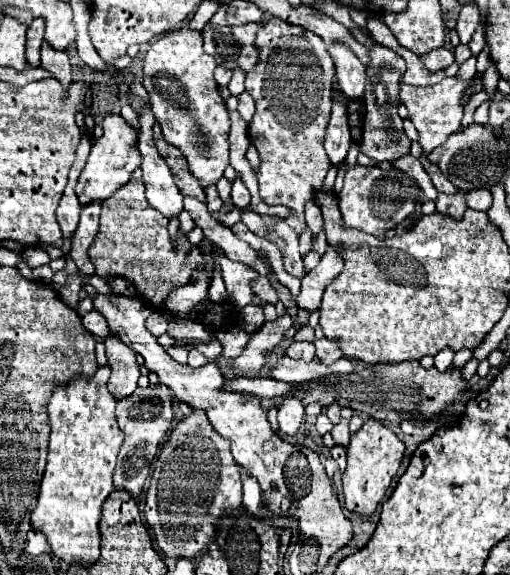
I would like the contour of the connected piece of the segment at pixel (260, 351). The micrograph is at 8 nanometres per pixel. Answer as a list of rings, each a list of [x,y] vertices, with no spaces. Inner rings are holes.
[[[284,311],[284,315],[280,315],[276,321],[266,321],[258,331],[250,333],[244,353],[230,361],[230,369],[234,371],[234,375],[258,375],[266,363],[266,353],[284,339],[290,327],[292,317],[288,315],[288,311]]]

